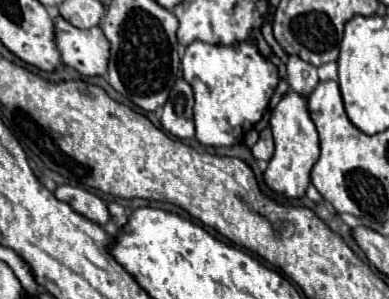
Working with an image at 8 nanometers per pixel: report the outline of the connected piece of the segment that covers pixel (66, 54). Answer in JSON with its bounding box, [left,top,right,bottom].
[56,19,110,77]

